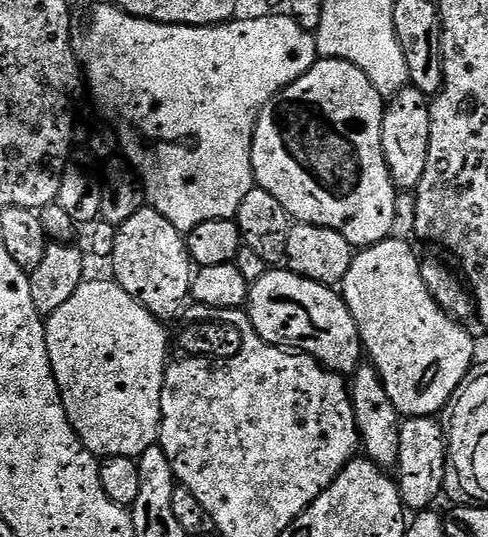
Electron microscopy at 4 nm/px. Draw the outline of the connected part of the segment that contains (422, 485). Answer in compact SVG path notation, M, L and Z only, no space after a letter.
M414 415L401 422L400 452L394 471L400 484L400 496L409 512L427 511L435 504L432 502L444 491L444 478L450 475L446 427L439 418Z

